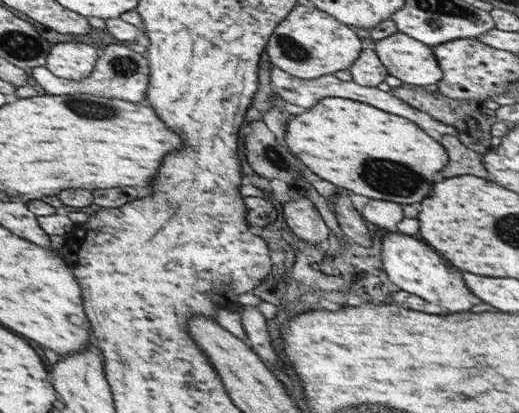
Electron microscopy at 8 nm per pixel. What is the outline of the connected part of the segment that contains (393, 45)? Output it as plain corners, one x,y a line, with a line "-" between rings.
396,32
375,41
375,52
390,75
403,83
426,87
443,79
443,68
437,63
433,46
409,35

